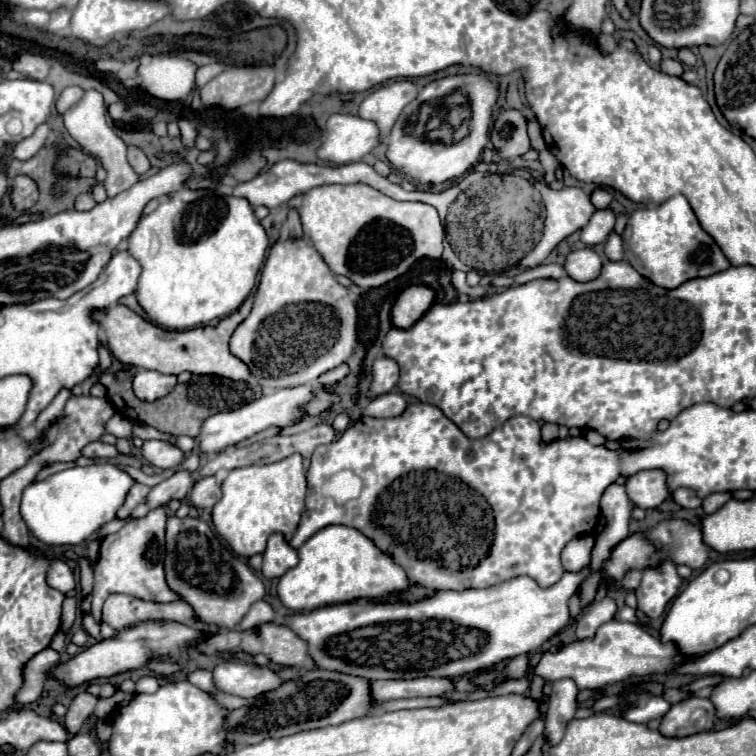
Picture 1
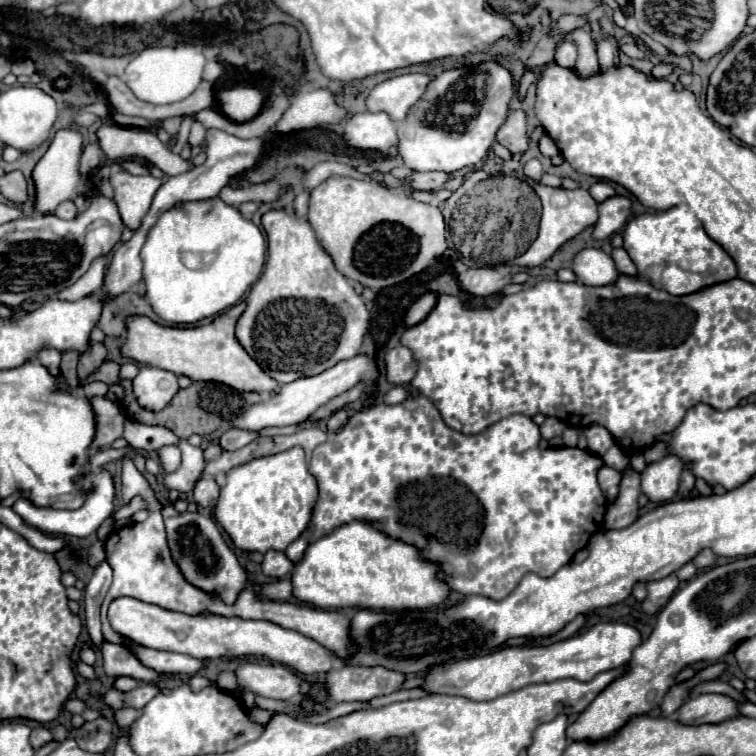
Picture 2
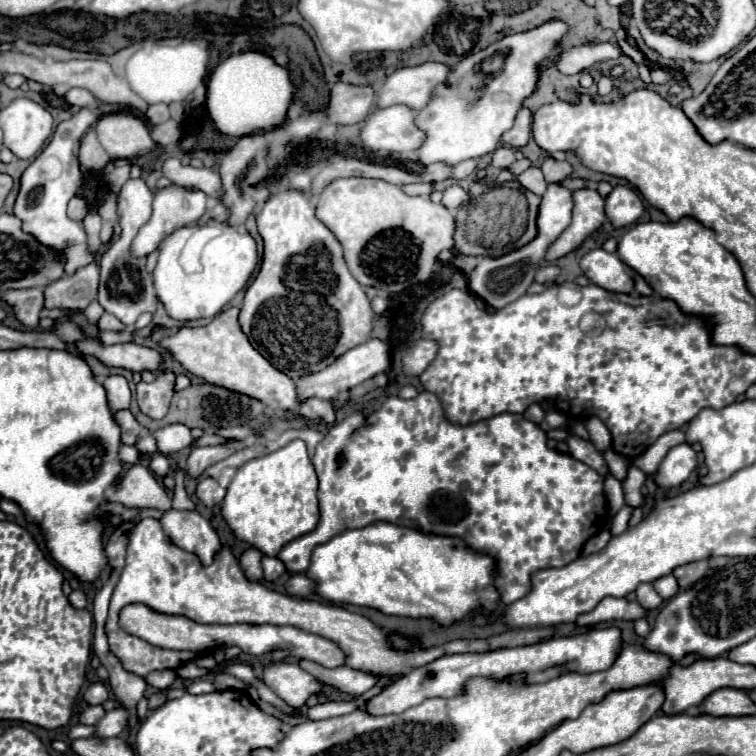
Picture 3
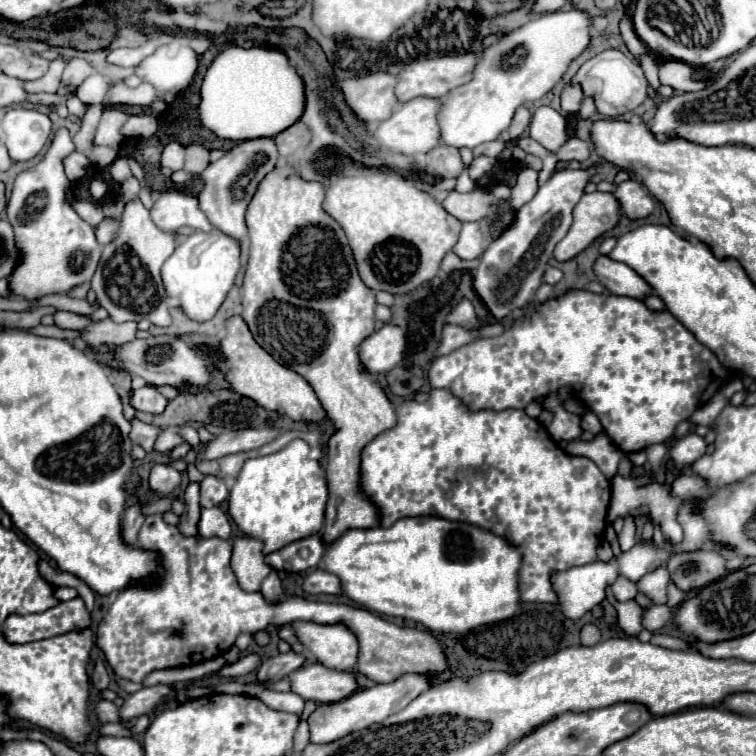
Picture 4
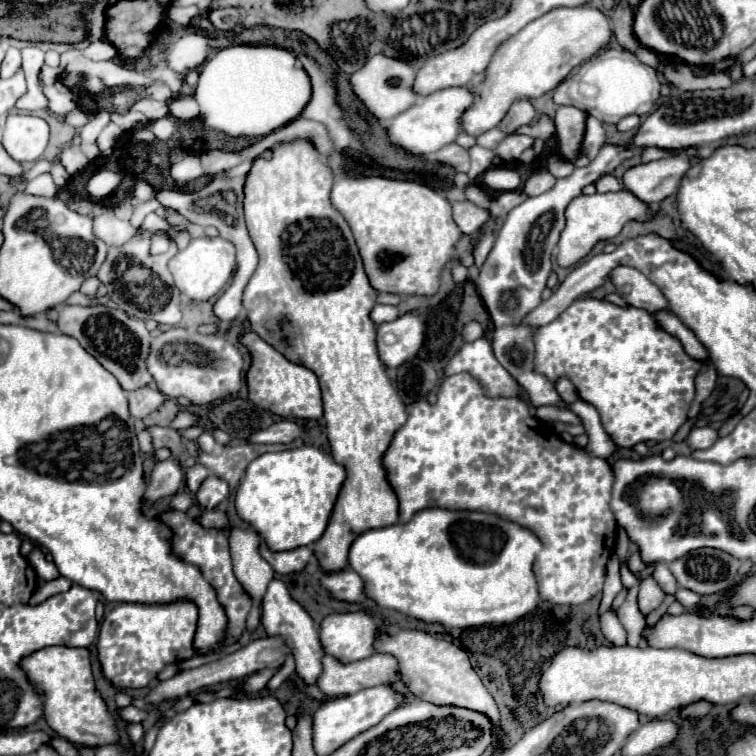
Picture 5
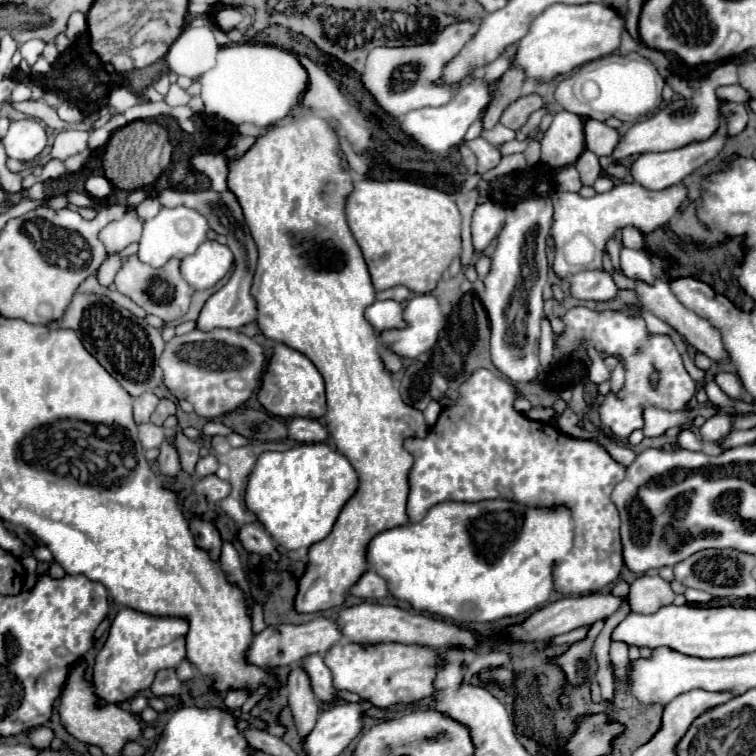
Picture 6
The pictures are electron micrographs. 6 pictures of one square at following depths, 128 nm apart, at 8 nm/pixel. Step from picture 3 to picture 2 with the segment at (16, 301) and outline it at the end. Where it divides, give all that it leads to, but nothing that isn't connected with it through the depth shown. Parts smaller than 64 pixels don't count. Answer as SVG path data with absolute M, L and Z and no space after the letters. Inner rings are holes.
M100 256L100 258L96 258L96 260L92 262L90 270L88 270L74 286L64 288L58 296L62 296L62 294L74 294L74 300L80 300L80 298L86 296L86 294L92 294L92 292L102 284L102 276L104 276L104 268L106 268L106 264L108 264L108 258L110 258L110 256ZM42 350L38 354L38 362L44 364L44 368L48 368L48 372L52 372L52 376L60 376L60 354L58 354L58 350Z

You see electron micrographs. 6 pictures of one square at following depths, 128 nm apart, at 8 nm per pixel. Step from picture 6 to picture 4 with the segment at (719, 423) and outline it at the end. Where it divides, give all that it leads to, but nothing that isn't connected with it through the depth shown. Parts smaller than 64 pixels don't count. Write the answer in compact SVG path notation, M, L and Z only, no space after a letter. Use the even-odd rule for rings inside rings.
M690 432L690 434L686 434L684 438L680 438L672 444L670 460L678 470L684 470L684 468L692 466L700 456L704 456L704 452L706 452L704 438Z

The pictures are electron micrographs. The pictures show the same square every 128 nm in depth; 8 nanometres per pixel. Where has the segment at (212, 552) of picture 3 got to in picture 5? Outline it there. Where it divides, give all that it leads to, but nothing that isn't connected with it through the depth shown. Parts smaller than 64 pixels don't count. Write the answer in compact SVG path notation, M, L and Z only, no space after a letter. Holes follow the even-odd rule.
M194 464L192 468L188 468L188 470L186 470L186 486L188 486L188 490L190 490L192 494L196 494L198 488L200 488L200 484L204 482L204 478L208 478L210 474L212 474L212 472L210 472L208 468L200 466L200 464Z

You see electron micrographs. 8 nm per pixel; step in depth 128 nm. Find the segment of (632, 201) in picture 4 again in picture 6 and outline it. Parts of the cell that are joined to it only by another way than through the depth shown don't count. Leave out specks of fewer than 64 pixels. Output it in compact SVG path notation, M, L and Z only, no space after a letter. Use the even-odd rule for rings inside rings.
M722 124L720 130L712 138L708 138L704 142L688 144L684 148L670 150L670 152L646 152L646 154L640 154L638 160L630 166L630 174L632 174L634 182L638 182L640 186L644 186L648 190L670 188L674 184L680 184L686 176L690 176L694 170L698 170L700 166L704 166L712 158L716 158L720 154L720 150L722 150L724 142L726 142L726 124Z

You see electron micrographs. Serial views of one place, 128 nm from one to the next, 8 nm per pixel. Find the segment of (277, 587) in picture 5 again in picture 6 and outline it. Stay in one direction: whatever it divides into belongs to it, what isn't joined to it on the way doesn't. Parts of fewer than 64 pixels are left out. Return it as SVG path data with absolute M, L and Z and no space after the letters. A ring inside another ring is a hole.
M304 656L304 660L298 660L298 664L304 664L304 668L308 668L308 678L312 680L314 694L322 702L336 700L334 686L332 686L332 674L330 674L328 666L324 664L322 656Z

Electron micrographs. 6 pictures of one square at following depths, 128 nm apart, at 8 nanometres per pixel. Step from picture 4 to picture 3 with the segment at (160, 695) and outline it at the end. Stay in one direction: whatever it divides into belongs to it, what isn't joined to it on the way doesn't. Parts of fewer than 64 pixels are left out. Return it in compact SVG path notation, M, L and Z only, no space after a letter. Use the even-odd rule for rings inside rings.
M116 706L114 710L106 712L102 720L98 720L98 724L94 724L94 736L96 738L116 738L120 736L120 732L126 730L126 710L122 706Z

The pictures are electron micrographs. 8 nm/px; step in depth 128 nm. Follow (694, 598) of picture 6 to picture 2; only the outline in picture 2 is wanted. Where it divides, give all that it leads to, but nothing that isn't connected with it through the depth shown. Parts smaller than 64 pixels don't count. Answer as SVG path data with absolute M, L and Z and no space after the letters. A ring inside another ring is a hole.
M674 574L666 576L666 578L662 578L662 580L646 582L646 592L648 592L648 596L642 600L642 610L644 610L646 614L656 614L656 612L670 600L670 596L676 592L678 584L680 584L680 580L678 580Z

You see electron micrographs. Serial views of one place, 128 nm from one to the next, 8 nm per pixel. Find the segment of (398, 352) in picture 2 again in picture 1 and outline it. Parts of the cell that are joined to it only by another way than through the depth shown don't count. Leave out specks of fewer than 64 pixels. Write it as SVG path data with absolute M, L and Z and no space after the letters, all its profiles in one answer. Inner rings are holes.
M378 358L372 364L372 384L368 390L368 398L376 398L382 394L388 394L390 390L394 390L396 382L398 382L398 364L390 358Z

